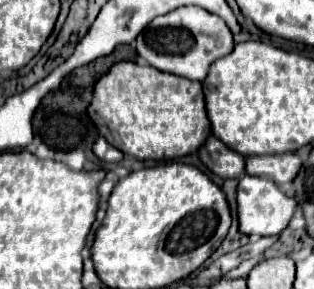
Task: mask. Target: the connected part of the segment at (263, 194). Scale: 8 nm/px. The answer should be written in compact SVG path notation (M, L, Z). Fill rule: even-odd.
M244 175L240 177L238 189L236 189L236 217L238 217L238 231L244 235L278 235L290 221L296 203L292 197L286 197L270 179Z

